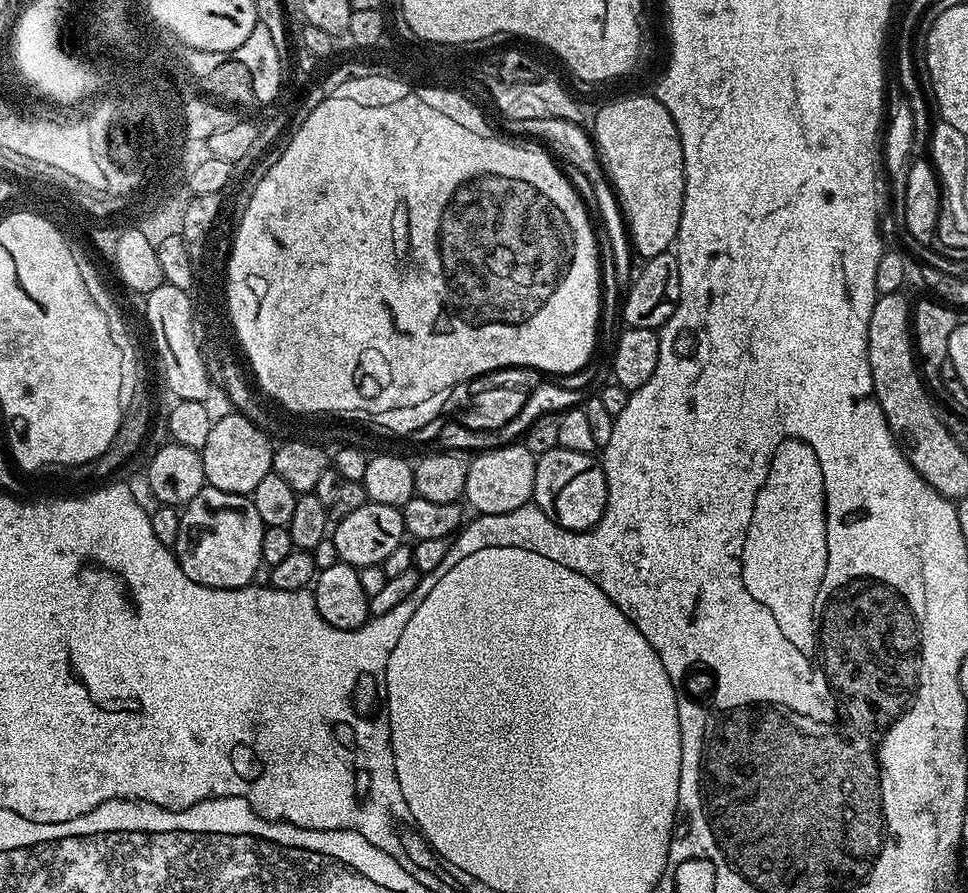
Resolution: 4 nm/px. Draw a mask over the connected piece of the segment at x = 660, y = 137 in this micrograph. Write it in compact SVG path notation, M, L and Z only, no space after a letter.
M652 94L624 96L621 100L612 100L609 104L602 105L596 116L594 143L598 149L599 161L611 181L620 211L623 212L627 238L635 255L647 258L669 251L676 242L684 205L684 147L674 118L666 106L662 106L662 102Z

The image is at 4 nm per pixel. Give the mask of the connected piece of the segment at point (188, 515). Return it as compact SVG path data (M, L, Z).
M205 486L201 492L183 505L180 512L178 538L174 545L176 560L180 568L194 582L211 588L246 588L257 579L256 567L261 567L262 534L266 525L258 518L258 510L254 510L254 502L248 496L230 494L226 490Z

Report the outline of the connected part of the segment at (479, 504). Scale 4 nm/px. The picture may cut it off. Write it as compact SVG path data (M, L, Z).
M513 442L505 444L502 448L490 448L480 450L470 459L470 470L466 474L466 486L463 499L473 508L473 513L481 516L493 516L494 514L506 514L522 507L532 500L534 490L534 474L536 473L536 457L530 450L524 448L523 443Z

